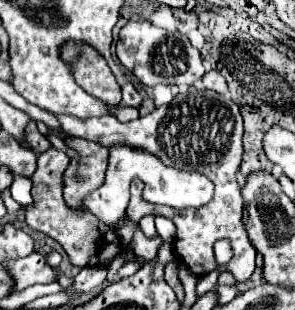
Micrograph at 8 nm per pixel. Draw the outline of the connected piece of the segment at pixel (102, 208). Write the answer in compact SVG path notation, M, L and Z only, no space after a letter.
M111 148L105 182L95 192L89 192L89 196L85 196L81 206L77 206L77 208L83 208L83 210L91 212L93 216L97 216L101 222L115 226L117 220L125 214L129 184L135 176L143 180L143 184L145 184L143 194L145 194L145 200L151 204L167 204L167 206L175 206L175 208L199 208L203 204L207 204L213 196L213 184L203 174L191 174L191 172L183 172L177 168L169 168L163 162L159 162L159 158L155 158L143 150Z

